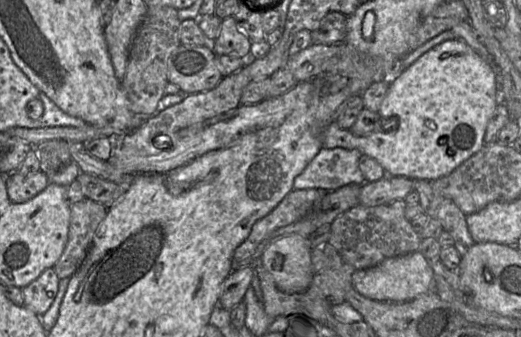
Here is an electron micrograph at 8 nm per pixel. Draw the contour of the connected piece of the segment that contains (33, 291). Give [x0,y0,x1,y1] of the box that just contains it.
[22,267,59,315]

